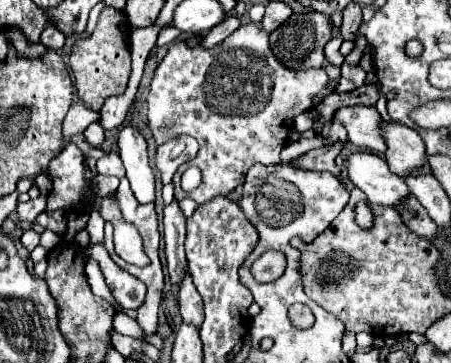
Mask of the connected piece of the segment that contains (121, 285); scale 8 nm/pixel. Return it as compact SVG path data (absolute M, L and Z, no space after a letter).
M93 245L91 257L99 263L101 273L105 277L105 283L111 289L111 295L115 297L115 301L123 309L139 309L139 305L143 305L143 299L145 299L145 285L137 277L123 271L109 257L109 253L103 245Z

